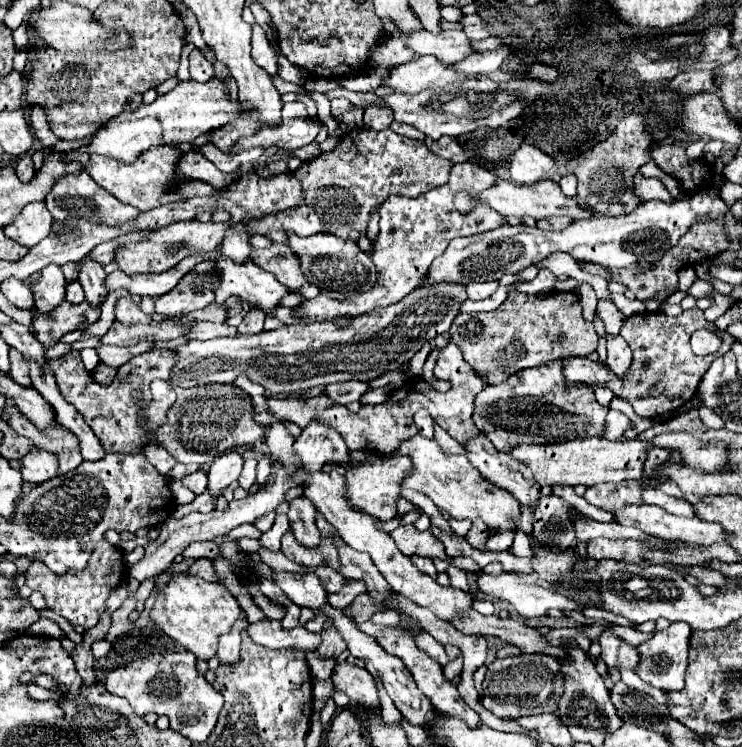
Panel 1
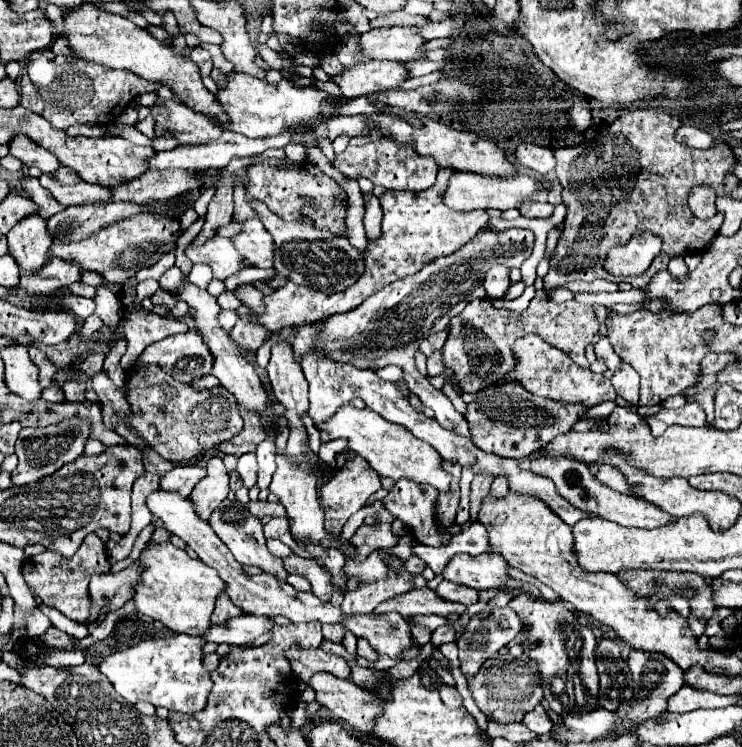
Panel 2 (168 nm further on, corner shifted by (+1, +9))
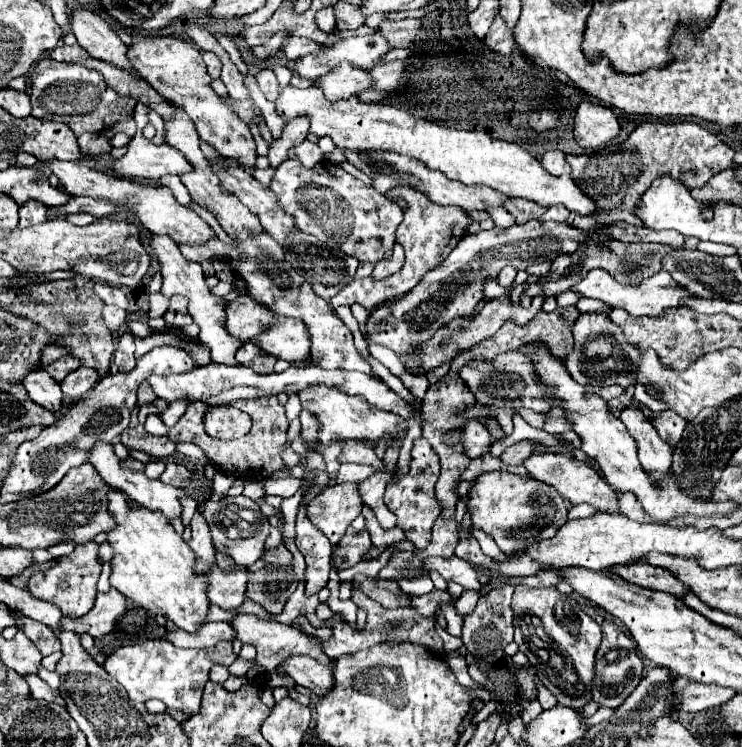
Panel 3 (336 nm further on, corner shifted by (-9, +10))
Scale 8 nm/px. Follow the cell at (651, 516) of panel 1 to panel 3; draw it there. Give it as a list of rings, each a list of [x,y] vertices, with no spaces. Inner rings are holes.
[[[534,452],[532,456],[528,456],[524,462],[524,468],[528,472],[528,476],[538,478],[540,482],[546,482],[550,486],[554,486],[566,500],[570,500],[572,504],[590,504],[602,512],[608,514],[618,514],[618,494],[610,488],[610,484],[604,482],[604,478],[600,478],[590,466],[586,466],[584,462],[576,460],[576,458],[568,458],[564,454],[542,454],[542,452]]]

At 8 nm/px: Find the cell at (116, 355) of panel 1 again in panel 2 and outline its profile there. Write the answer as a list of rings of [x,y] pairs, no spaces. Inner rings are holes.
[[[102,351],[90,353],[90,355],[88,355],[80,365],[78,365],[78,373],[80,373],[80,375],[86,375],[86,377],[94,377],[96,373],[102,371],[104,359],[106,359],[106,355],[104,355]]]

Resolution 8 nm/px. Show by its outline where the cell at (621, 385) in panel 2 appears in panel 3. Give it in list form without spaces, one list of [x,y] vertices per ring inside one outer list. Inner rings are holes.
[[[632,400],[626,410],[622,410],[620,420],[626,426],[628,434],[632,434],[632,438],[636,440],[642,468],[654,478],[654,482],[666,478],[672,464],[672,448],[658,436],[652,422],[648,422],[648,418],[638,408],[636,400]]]

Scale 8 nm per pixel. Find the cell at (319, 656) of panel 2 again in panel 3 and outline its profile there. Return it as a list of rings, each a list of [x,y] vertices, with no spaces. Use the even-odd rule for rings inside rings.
[[[236,614],[236,616],[230,620],[230,626],[234,626],[234,634],[238,634],[238,640],[240,640],[242,644],[252,644],[252,646],[258,650],[258,666],[262,666],[268,675],[271,674],[271,681],[266,681],[266,684],[271,688],[285,686],[292,699],[300,702],[303,706],[309,706],[310,697],[298,693],[295,690],[294,681],[292,679],[279,676],[276,672],[276,666],[278,666],[278,662],[286,660],[288,656],[296,656],[296,654],[308,654],[308,656],[316,658],[320,664],[330,664],[332,660],[322,652],[322,646],[316,642],[316,638],[310,638],[308,634],[300,632],[298,628],[286,626],[286,624],[280,624],[280,622],[272,622],[272,620],[262,620],[262,618],[252,616],[252,614]]]

